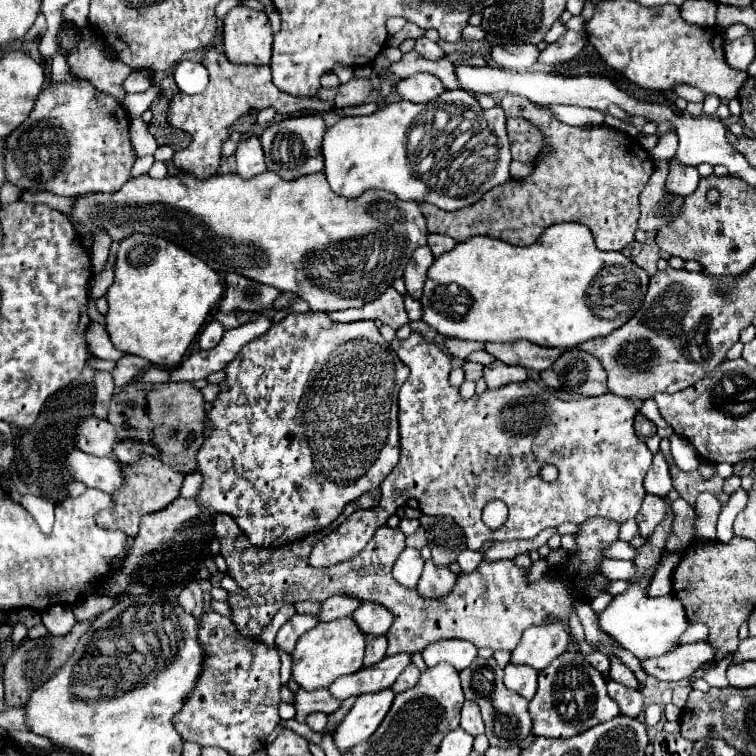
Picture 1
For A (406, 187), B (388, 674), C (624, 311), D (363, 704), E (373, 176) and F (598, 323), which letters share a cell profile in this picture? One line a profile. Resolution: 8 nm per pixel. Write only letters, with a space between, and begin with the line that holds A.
A E
B
C F
D

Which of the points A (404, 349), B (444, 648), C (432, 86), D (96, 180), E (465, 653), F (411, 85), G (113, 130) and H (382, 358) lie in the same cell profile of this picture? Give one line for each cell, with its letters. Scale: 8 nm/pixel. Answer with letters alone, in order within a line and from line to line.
A
B E
C F
D G
H

